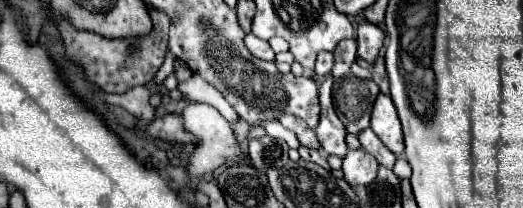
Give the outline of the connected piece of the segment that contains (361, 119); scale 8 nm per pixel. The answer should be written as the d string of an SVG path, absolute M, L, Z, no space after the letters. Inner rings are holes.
M344 76L334 82L334 108L350 134L358 136L370 126L370 112L378 94L380 90L372 80Z

